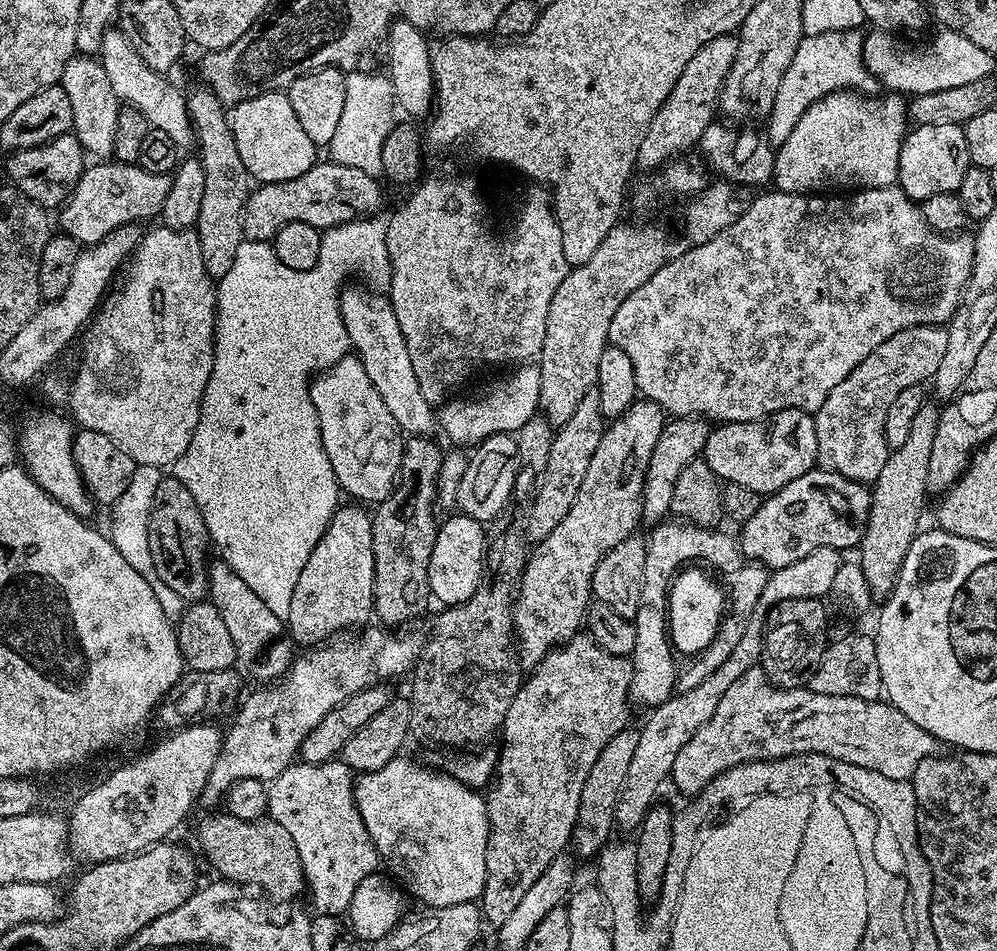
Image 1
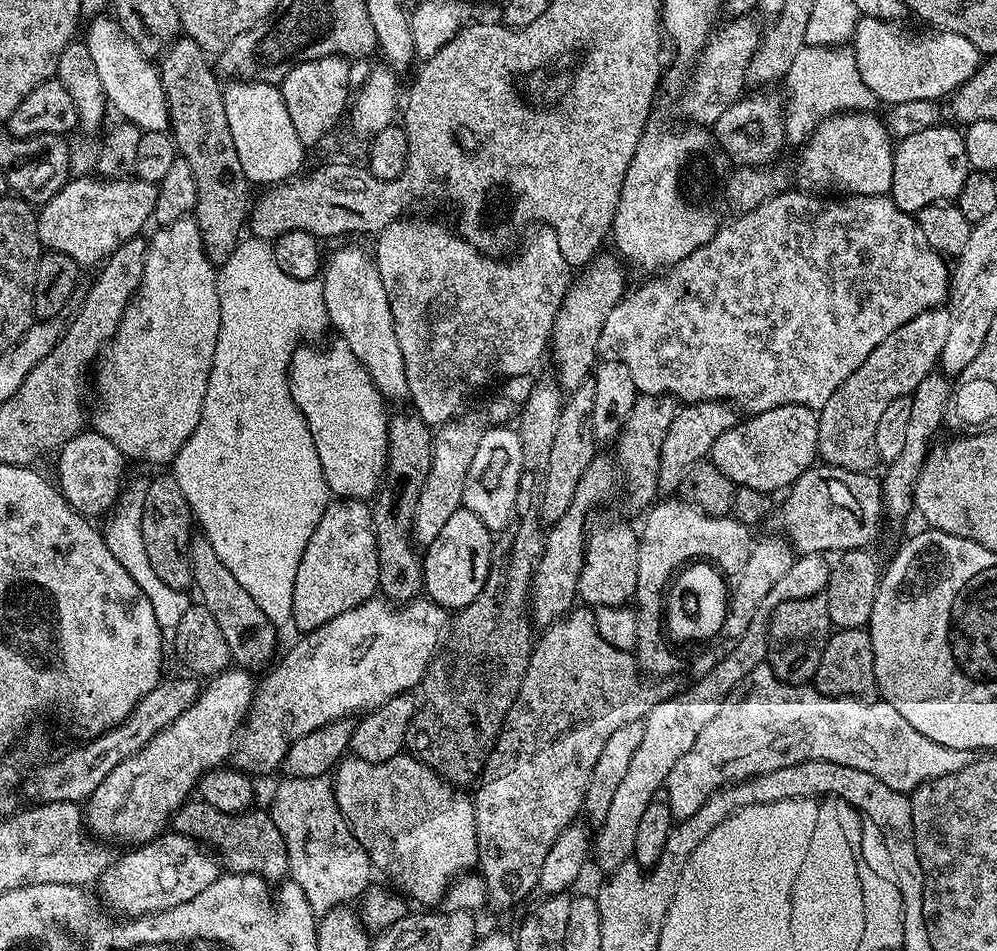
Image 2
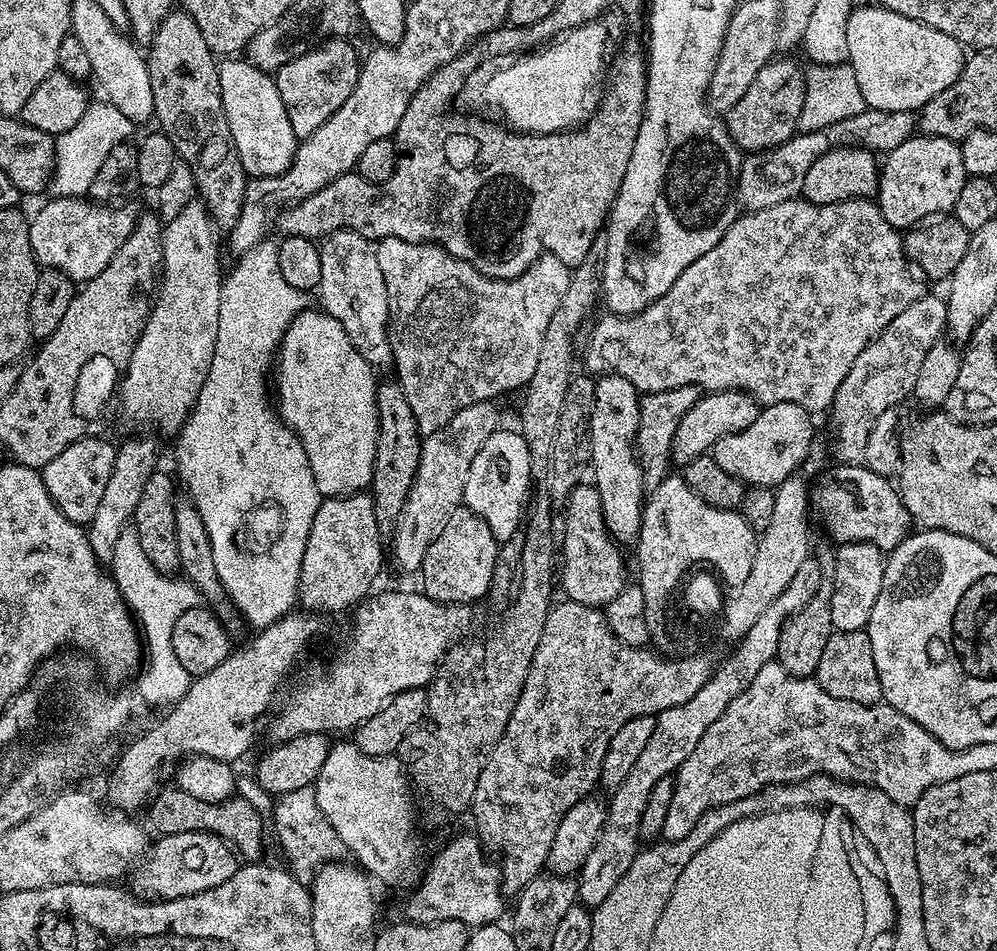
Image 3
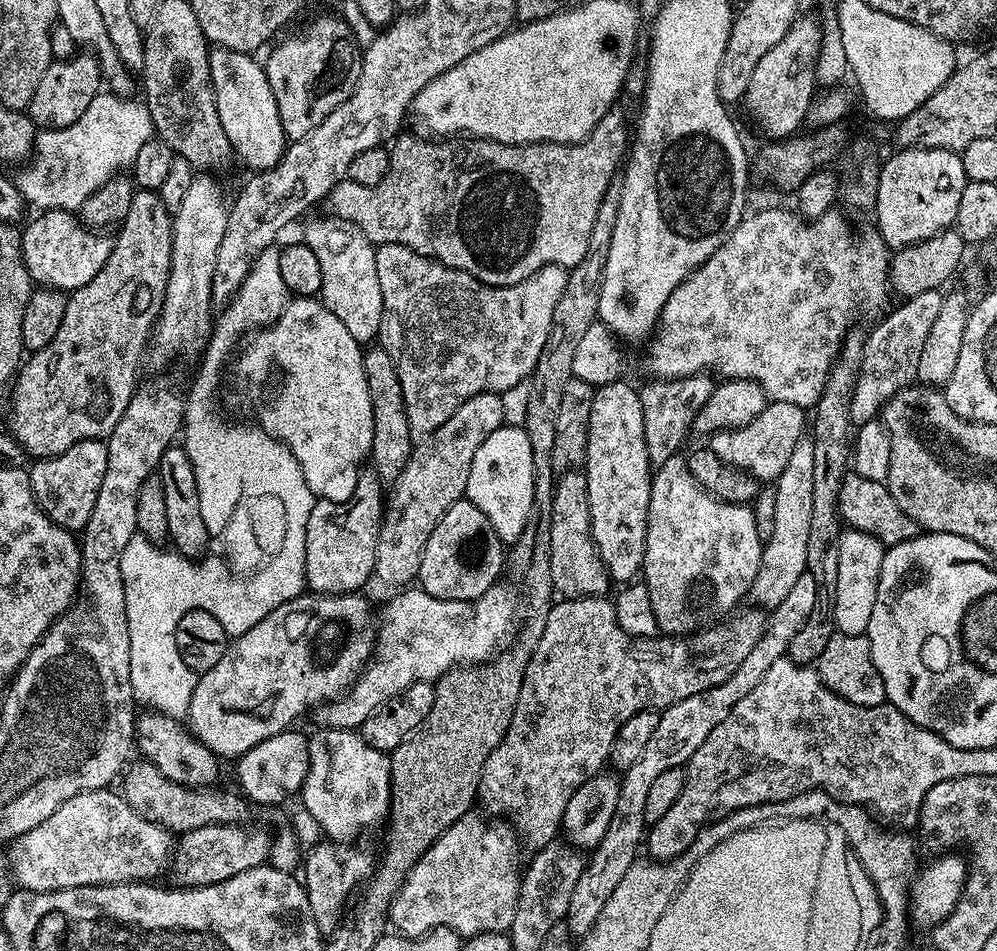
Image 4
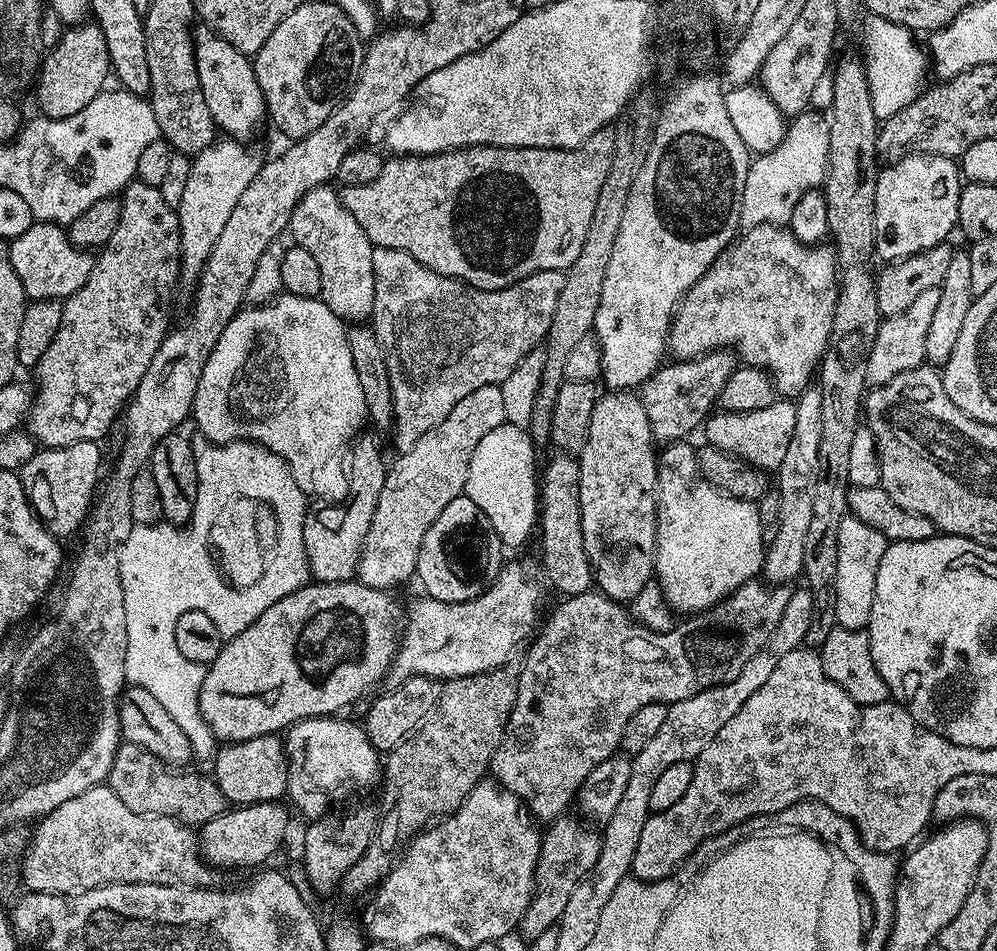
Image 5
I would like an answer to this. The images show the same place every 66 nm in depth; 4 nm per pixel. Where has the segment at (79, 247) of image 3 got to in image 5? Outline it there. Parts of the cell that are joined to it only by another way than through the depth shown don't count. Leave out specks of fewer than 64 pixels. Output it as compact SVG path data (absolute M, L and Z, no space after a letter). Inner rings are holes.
M34 222L26 234L15 236L8 246L8 257L14 274L22 282L22 290L29 301L59 300L74 295L90 278L94 263L91 251L77 248L68 240L68 233L61 225Z

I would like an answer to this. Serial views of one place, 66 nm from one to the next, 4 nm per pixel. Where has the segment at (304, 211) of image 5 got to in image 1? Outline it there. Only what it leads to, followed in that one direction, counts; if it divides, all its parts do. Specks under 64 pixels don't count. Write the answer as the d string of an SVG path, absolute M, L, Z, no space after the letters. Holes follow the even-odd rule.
M350 288L340 293L340 313L355 355L360 357L366 374L400 430L408 436L431 435L436 428L436 412L422 395L414 365L410 363L410 350L406 350L406 338L402 338L398 318L394 318L392 301L376 290Z

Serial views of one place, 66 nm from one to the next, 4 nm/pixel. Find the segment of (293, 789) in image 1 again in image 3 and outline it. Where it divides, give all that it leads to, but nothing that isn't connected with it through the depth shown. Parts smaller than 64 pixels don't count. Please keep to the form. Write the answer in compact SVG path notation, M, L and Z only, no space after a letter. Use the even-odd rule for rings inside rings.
M313 787L291 791L290 794L279 797L275 801L274 828L283 854L286 856L286 864L292 876L305 884L311 883L315 872L323 864L341 861L347 855L340 835L330 826L330 822L318 809L316 792Z

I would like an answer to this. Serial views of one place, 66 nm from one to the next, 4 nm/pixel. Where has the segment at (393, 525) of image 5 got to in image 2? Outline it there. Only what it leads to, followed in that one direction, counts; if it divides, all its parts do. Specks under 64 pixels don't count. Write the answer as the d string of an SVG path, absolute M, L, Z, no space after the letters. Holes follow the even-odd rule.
M463 416L449 420L435 433L432 441L430 474L426 474L426 482L420 491L412 519L412 534L417 545L432 544L434 538L438 538L438 530L446 526L446 518L450 518L450 514L463 505L466 474L470 474L470 462L474 462L474 453L478 451L478 442L485 431L474 417Z

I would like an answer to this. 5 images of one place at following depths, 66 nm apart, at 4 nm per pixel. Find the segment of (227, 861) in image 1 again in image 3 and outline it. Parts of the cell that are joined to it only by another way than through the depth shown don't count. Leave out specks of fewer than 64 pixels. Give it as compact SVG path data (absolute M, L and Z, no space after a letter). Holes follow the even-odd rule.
M177 786L168 787L161 787L146 808L148 820L157 828L160 836L209 832L215 836L221 836L245 861L256 862L263 857L260 855L264 852L264 820L260 817L259 810L250 801L243 800L243 795L237 794L230 800L215 804L202 802L202 798L194 798Z

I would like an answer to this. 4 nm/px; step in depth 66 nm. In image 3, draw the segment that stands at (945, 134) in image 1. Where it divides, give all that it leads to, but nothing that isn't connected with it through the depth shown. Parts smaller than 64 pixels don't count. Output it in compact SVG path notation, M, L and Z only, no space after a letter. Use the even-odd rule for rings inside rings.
M917 134L883 157L878 203L884 220L897 230L911 230L929 218L953 211L966 173L957 141Z

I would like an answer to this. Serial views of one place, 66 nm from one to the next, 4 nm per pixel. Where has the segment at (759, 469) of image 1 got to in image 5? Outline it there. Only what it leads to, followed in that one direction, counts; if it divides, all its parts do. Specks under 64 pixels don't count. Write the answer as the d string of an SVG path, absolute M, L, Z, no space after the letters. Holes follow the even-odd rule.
M777 398L762 410L749 412L716 410L702 425L703 439L709 444L718 446L718 450L726 450L726 454L750 462L756 468L778 470L782 466L782 458L786 458L790 437L794 435L795 413L795 403L788 398Z

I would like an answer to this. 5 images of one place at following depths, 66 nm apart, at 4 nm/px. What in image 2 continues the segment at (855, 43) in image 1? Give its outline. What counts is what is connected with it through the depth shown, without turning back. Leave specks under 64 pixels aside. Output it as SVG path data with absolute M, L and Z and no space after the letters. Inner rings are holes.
M804 45L794 58L784 79L784 139L794 148L801 147L813 130L827 117L840 112L875 111L880 104L877 96L863 84L854 51L847 45Z

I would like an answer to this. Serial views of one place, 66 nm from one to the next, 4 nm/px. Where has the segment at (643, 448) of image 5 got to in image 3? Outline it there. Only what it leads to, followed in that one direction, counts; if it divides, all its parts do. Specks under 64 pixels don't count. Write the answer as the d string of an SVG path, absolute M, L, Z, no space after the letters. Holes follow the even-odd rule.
M604 374L596 380L594 410L590 414L590 476L602 506L604 527L620 546L631 545L640 532L640 515L644 513L646 499L640 461L636 454L640 398L641 393L625 376Z

